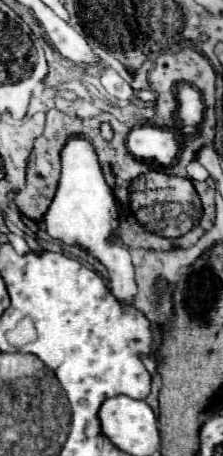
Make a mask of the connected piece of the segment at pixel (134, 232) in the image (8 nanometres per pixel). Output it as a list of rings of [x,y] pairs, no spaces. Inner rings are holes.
[[[130,215],[122,217],[120,225],[116,231],[110,235],[110,239],[122,239],[126,247],[144,247],[144,249],[154,249],[154,251],[170,251],[170,249],[188,249],[194,245],[194,231],[186,233],[184,237],[178,239],[164,239],[158,235],[148,235],[140,225],[136,225]]]

